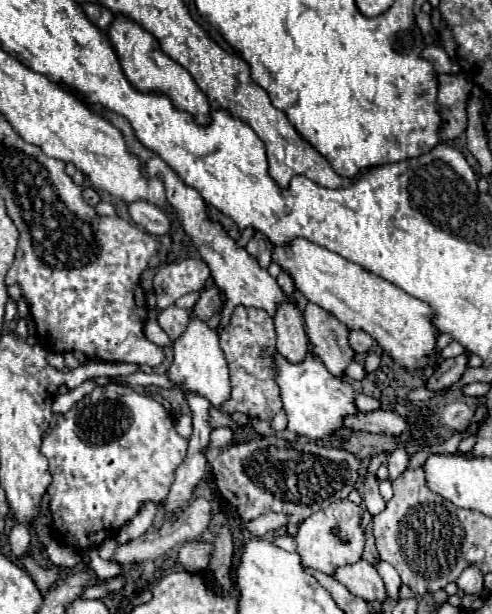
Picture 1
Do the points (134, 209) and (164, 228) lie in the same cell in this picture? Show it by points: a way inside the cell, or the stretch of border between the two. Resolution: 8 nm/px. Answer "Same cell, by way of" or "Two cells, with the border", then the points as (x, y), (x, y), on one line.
Same cell, by way of (147, 211), (165, 222)

